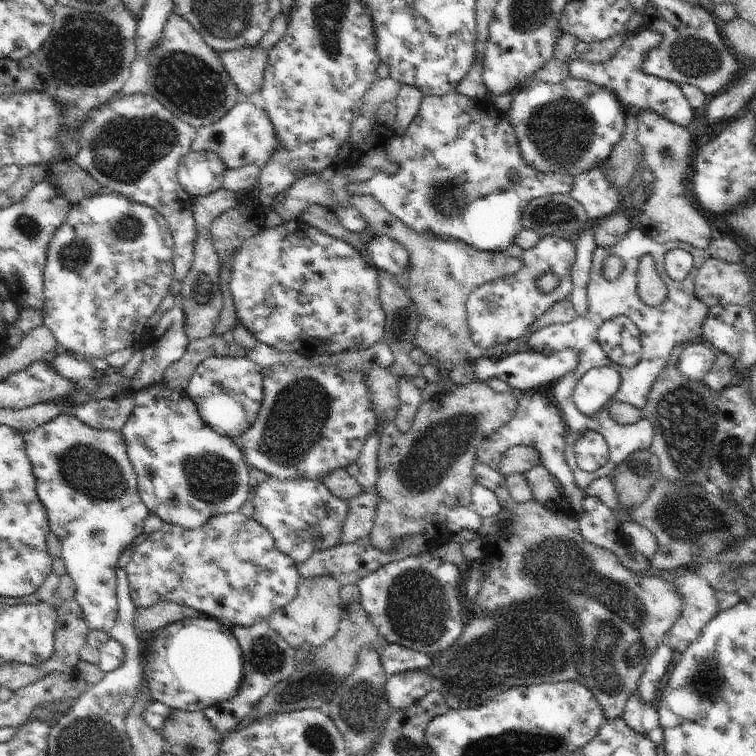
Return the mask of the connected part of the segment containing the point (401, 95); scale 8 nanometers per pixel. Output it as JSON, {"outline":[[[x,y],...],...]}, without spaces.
{"outline":[[[401,85],[397,97],[394,99],[396,105],[396,118],[390,126],[396,137],[401,137],[416,114],[425,96],[415,86]]]}

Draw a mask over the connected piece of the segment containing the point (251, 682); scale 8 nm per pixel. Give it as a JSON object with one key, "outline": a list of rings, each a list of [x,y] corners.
{"outline":[[[266,621],[256,622],[254,626],[248,628],[232,625],[230,630],[238,640],[243,652],[245,673],[242,684],[234,698],[221,702],[218,706],[212,705],[203,710],[204,716],[210,721],[210,724],[213,724],[216,730],[222,734],[236,730],[236,726],[244,720],[245,716],[248,716],[254,705],[258,704],[276,684],[290,678],[300,666],[294,660],[295,649],[290,648],[288,642],[276,630],[272,630]]]}

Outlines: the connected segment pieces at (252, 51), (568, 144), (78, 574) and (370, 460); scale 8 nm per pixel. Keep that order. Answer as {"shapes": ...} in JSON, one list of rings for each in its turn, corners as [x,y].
{"shapes":[[[[262,46],[240,47],[228,52],[218,52],[217,55],[239,92],[250,96],[261,90],[269,59],[266,49]]],[[[569,76],[560,83],[528,82],[514,96],[505,117],[514,128],[526,164],[544,174],[571,174],[574,178],[607,164],[624,134],[626,115],[614,90]]],[[[64,412],[23,438],[26,454],[34,469],[38,498],[46,508],[51,532],[60,540],[60,558],[67,574],[76,584],[74,599],[85,616],[89,630],[102,630],[109,634],[118,616],[116,562],[134,538],[142,534],[150,513],[138,494],[136,472],[128,458],[124,437],[118,430],[90,428]]],[[[374,430],[374,432],[366,438],[366,442],[364,442],[360,454],[358,454],[358,458],[356,458],[350,466],[345,468],[346,472],[362,486],[362,490],[371,490],[378,480],[379,468],[377,454],[379,446],[379,431]]]]}

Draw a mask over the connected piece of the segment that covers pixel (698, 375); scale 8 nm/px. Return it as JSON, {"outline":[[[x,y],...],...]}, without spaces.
{"outline":[[[705,341],[692,342],[682,351],[678,370],[690,381],[701,381],[716,360],[716,348]]]}

